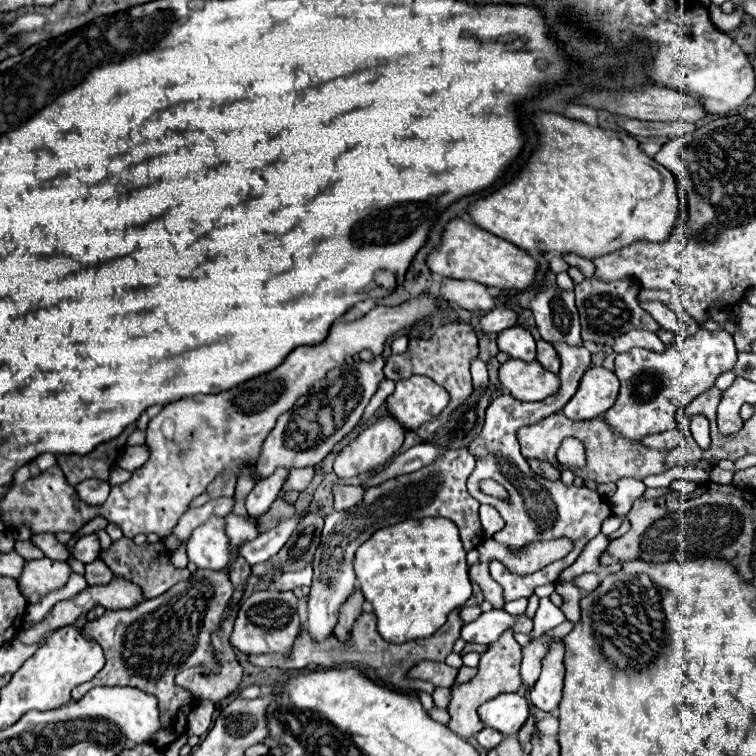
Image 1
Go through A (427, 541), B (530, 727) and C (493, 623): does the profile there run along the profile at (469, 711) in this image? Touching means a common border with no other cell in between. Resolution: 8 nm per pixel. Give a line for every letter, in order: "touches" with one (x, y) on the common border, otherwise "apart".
A: apart
B: apart
C: touches (500, 637)

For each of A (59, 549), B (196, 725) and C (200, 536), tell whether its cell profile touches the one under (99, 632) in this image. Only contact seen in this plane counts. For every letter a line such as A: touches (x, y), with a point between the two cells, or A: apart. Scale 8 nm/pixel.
A: apart
B: touches (187, 717)
C: touches (211, 570)

